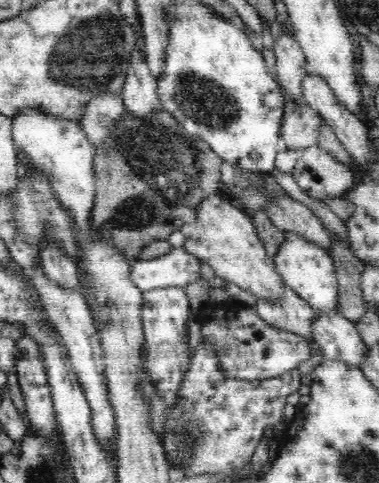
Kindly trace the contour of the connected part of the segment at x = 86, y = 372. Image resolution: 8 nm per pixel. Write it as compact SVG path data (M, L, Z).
M41 263L36 265L30 275L33 286L37 289L46 310L50 323L55 327L59 335L60 343L66 348L72 371L77 376L81 389L91 406L93 431L105 450L116 459L116 429L114 429L114 411L108 401L108 389L105 386L104 370L101 370L101 347L96 335L96 323L91 316L90 307L85 296L78 290L66 289L58 281L50 281L45 276L44 267Z

